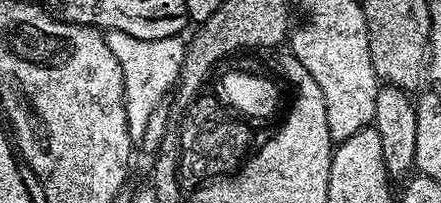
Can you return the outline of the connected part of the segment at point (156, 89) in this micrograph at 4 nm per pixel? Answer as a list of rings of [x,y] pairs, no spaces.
[[[106,31],[104,37],[107,46],[111,46],[111,54],[119,58],[119,66],[123,70],[127,126],[133,141],[139,142],[143,138],[143,130],[147,130],[147,118],[151,118],[151,114],[162,107],[161,99],[171,90],[171,80],[165,76],[153,76],[153,72],[180,73],[186,41],[181,36],[144,40],[131,38],[131,34],[110,31]]]

